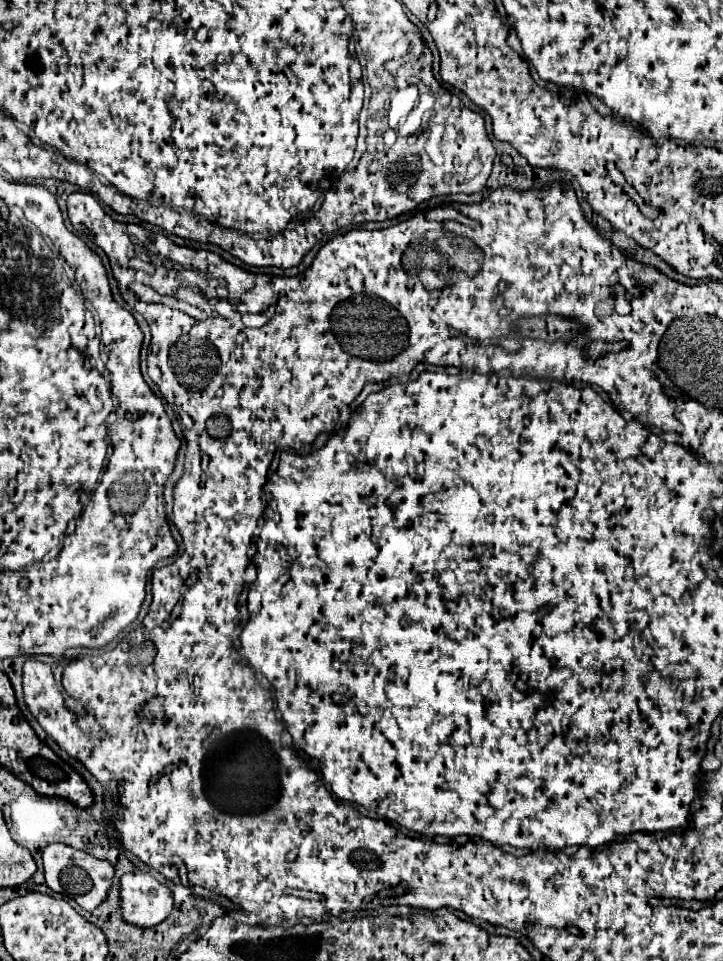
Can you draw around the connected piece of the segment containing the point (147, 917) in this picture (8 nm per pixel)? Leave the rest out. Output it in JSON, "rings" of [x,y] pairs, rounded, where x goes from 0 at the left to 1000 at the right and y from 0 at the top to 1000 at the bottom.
{"rings":[[[183,906],[166,913],[166,946],[177,963],[216,965],[238,948],[238,927],[207,908]]]}

